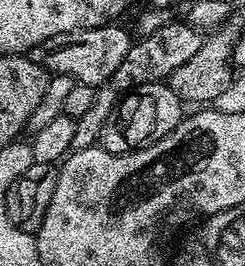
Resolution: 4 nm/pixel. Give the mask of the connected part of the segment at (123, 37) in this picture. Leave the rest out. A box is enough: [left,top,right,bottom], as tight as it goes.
[28,23,131,87]

